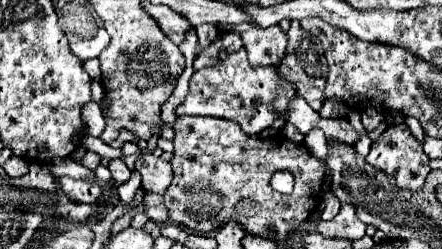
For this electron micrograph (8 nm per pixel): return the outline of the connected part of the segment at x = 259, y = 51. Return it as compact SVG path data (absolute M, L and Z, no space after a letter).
M219 24L219 32L237 32L243 40L243 48L247 50L249 64L253 66L281 66L287 54L287 34L273 28L257 28L247 24Z

